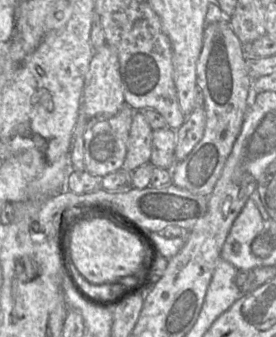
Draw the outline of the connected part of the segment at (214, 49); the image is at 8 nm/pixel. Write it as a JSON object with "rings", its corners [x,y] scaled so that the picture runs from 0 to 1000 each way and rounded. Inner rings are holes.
{"rings":[[[826,59],[743,74],[710,217],[714,255],[739,285],[746,371],[732,412],[620,504],[623,543],[649,558],[757,585],[797,528],[899,332],[895,291],[913,234],[895,217],[891,172],[891,145]]]}

